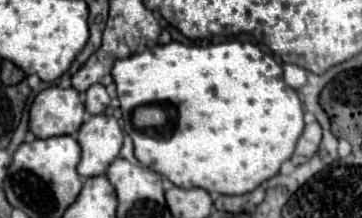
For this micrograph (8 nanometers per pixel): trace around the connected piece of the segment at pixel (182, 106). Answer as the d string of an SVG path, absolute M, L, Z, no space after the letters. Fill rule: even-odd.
M170 42L166 46L150 46L144 52L136 52L128 58L116 60L112 68L114 82L118 86L120 110L126 134L134 140L134 156L138 162L166 178L180 188L204 188L218 194L246 194L258 188L262 182L278 174L280 166L292 158L294 146L304 130L304 110L296 90L288 88L282 78L282 66L264 54L252 42L222 42L208 48L186 46ZM164 104L176 108L176 114L168 116L168 124L160 132L136 130L132 114L136 106Z

